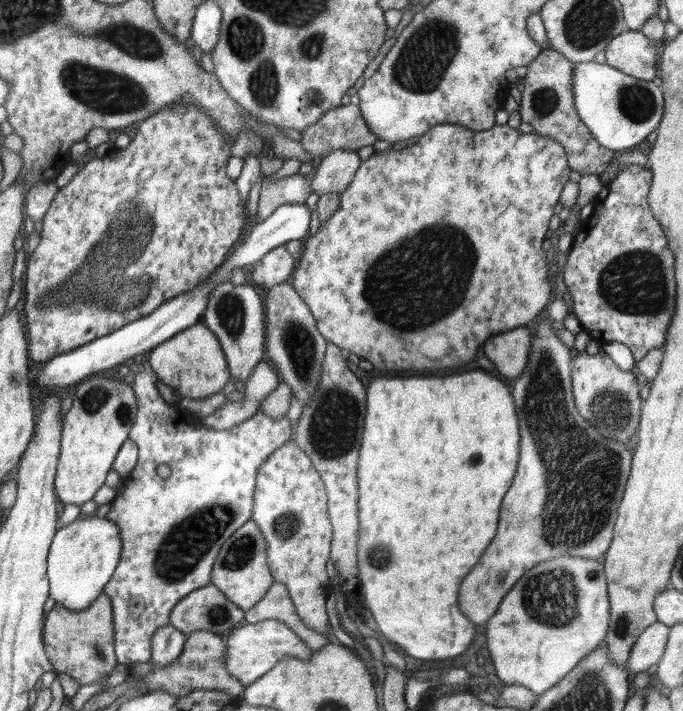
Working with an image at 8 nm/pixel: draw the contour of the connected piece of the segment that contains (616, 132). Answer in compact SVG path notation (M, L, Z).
M594 60L573 62L573 65L575 109L600 146L611 151L628 151L657 130L664 114L664 97L662 89L653 81L638 80Z

